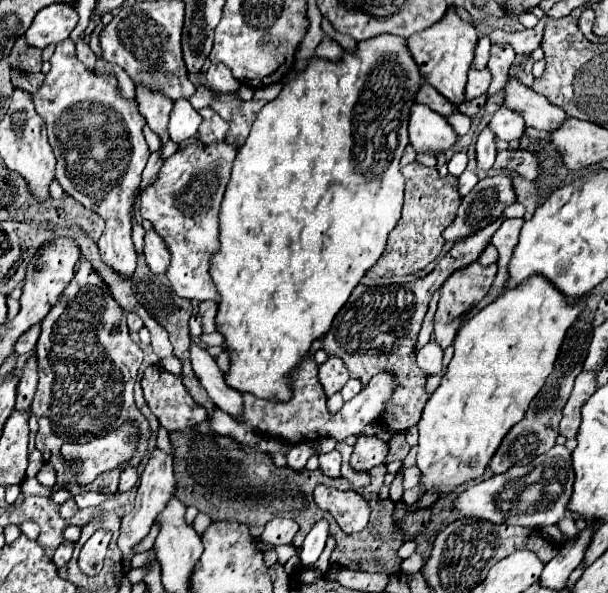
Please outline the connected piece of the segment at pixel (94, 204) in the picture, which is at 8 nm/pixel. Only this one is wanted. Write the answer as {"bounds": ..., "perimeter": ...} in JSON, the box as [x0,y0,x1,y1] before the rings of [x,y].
{"bounds":[33,41,149,277],"perimeter":[[[63,41],[63,43],[59,43],[57,45],[57,49],[55,49],[55,53],[53,53],[53,57],[51,57],[51,71],[45,75],[45,81],[43,81],[43,85],[39,87],[39,91],[37,93],[33,93],[33,105],[35,105],[35,109],[37,109],[37,113],[45,119],[45,125],[47,125],[47,133],[49,133],[49,145],[53,147],[53,153],[55,153],[55,157],[57,157],[57,181],[59,181],[59,185],[65,189],[65,193],[67,195],[71,195],[77,203],[81,203],[85,209],[91,209],[91,211],[95,211],[97,215],[101,215],[103,219],[105,219],[105,231],[103,231],[103,235],[101,235],[101,239],[99,239],[99,253],[101,253],[101,259],[105,261],[105,265],[109,265],[117,275],[121,275],[121,277],[131,277],[133,275],[133,271],[135,271],[135,261],[137,261],[137,253],[135,253],[135,247],[133,247],[133,241],[131,241],[131,213],[129,213],[129,209],[133,207],[133,193],[139,189],[139,183],[141,183],[141,173],[143,173],[143,169],[145,169],[145,163],[147,163],[147,159],[149,159],[149,147],[147,147],[147,141],[145,141],[145,137],[143,137],[143,125],[145,125],[145,119],[141,117],[141,113],[137,111],[137,101],[135,99],[125,99],[125,97],[121,97],[119,95],[119,85],[117,85],[117,77],[113,77],[113,75],[97,75],[97,73],[93,73],[93,71],[89,71],[89,69],[85,69],[85,65],[75,57],[75,53],[73,53],[73,41]]]}

